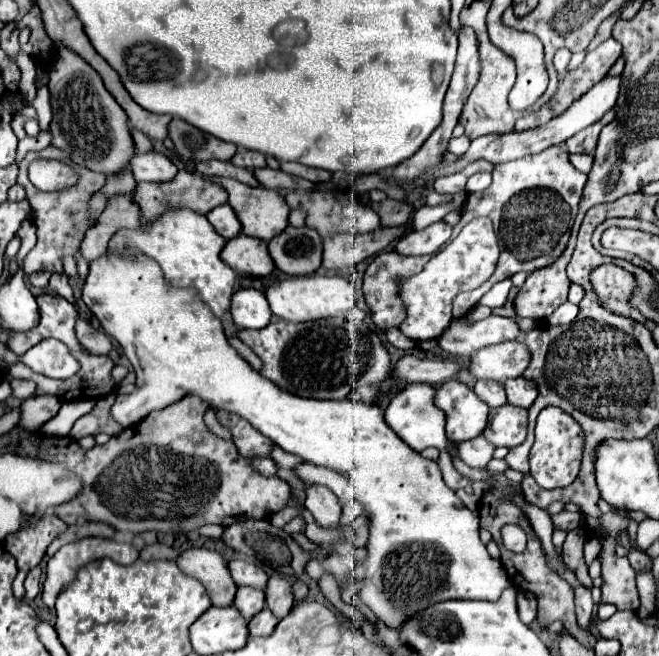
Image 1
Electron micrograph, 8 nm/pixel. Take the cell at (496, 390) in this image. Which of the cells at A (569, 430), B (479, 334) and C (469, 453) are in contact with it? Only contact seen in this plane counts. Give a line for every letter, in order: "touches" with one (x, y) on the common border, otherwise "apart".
A: apart
B: apart
C: apart

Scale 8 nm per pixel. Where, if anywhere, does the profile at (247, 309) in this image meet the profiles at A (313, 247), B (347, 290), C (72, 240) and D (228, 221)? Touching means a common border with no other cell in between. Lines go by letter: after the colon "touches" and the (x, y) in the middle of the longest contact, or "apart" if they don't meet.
A: apart
B: touches (268, 303)
C: apart
D: apart

